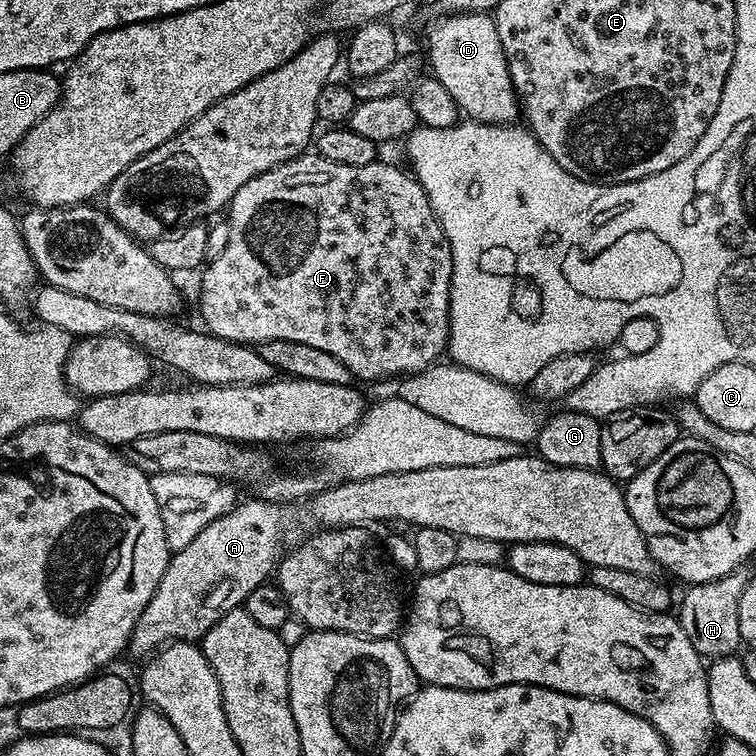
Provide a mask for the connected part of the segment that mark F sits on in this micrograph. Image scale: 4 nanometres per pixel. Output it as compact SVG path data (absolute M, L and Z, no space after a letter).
M308 150L293 160L287 160L250 178L250 182L246 182L246 186L234 194L232 203L226 209L226 223L230 230L226 250L222 250L218 258L207 261L203 269L204 277L200 280L200 316L204 319L203 327L211 335L235 344L259 346L285 340L303 342L305 346L326 350L326 354L334 354L342 366L349 368L357 381L382 380L386 376L403 378L435 365L439 356L445 355L448 346L452 251L419 180L405 169L404 172L392 164L381 162L364 166L340 165L328 161L316 150Z

